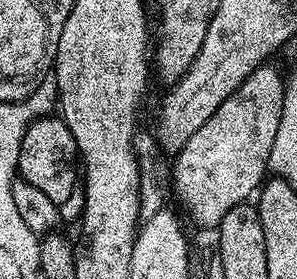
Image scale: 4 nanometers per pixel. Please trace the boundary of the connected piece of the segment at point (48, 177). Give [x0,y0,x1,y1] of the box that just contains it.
[16,116,80,206]

